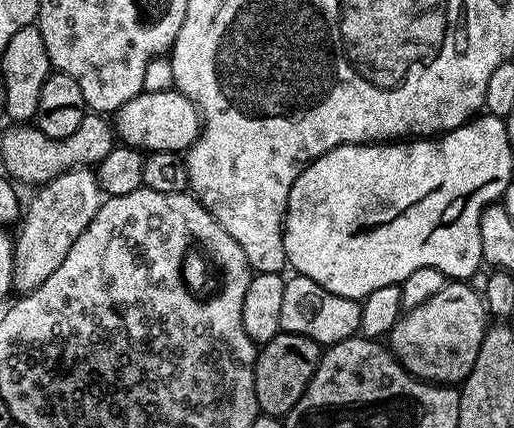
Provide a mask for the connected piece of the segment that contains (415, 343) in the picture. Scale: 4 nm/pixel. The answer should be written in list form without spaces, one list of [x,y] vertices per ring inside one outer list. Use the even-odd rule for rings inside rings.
[[[451,281],[446,287],[441,289],[441,293],[436,293],[434,297],[429,297],[425,305],[417,305],[404,310],[390,329],[389,340],[391,347],[389,351],[397,360],[404,371],[436,385],[459,385],[467,378],[473,369],[473,361],[477,357],[477,349],[483,340],[485,322],[485,304],[483,296],[478,290],[471,288],[472,284],[467,281]]]

